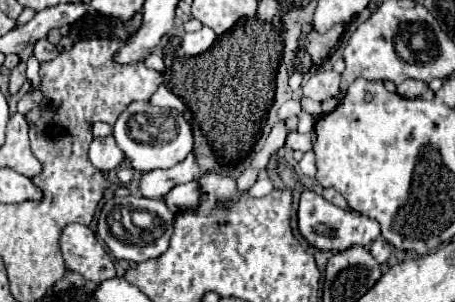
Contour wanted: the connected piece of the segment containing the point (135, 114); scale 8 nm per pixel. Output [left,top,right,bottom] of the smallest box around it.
[113,102,193,172]

